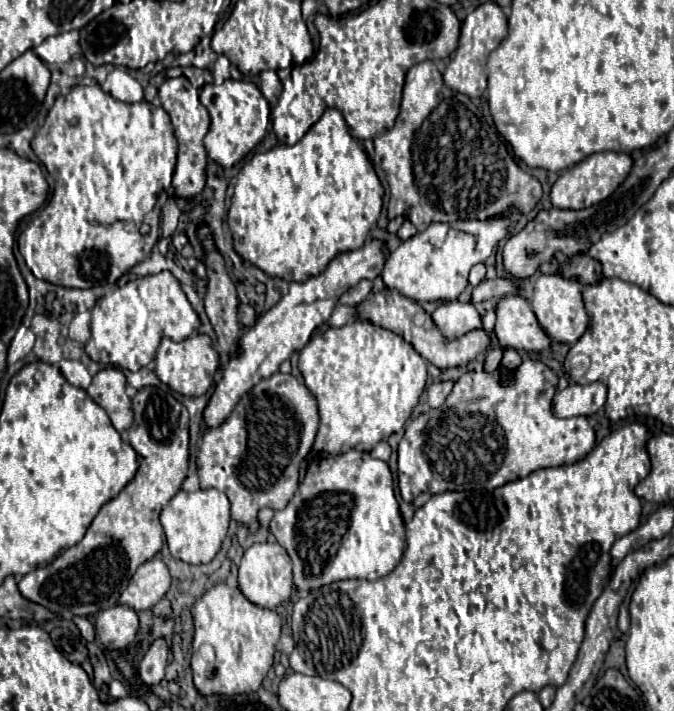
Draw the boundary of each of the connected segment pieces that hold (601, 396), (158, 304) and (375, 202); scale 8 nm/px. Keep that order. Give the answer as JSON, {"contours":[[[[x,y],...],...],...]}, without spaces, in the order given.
{"contours":[[[[592,382],[586,386],[570,384],[568,388],[560,390],[554,396],[554,414],[558,418],[572,418],[572,416],[590,416],[596,414],[606,402],[606,388],[600,382]]],[[[164,270],[164,272],[154,274],[154,276],[136,278],[128,284],[116,288],[112,294],[102,296],[96,302],[96,306],[92,308],[92,322],[90,322],[92,336],[86,344],[86,354],[98,364],[112,364],[112,366],[136,372],[138,368],[148,366],[154,360],[156,348],[160,346],[160,340],[164,336],[180,342],[180,340],[186,340],[198,326],[200,326],[200,318],[194,312],[194,308],[190,306],[186,294],[182,292],[180,282],[168,270]]],[[[330,108],[300,142],[292,146],[280,144],[264,154],[254,154],[254,158],[238,174],[227,223],[234,240],[234,250],[242,256],[242,260],[248,260],[272,278],[302,282],[320,274],[338,254],[358,250],[364,244],[370,228],[380,216],[383,198],[384,188],[366,152],[350,136],[342,114]]]]}

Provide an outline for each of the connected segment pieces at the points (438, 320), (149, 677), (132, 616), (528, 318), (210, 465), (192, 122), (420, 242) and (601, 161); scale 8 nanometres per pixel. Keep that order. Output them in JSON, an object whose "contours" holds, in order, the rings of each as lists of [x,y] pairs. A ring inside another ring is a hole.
{"contours":[[[[458,300],[440,304],[432,312],[432,320],[446,340],[454,340],[454,338],[482,326],[482,320],[480,320],[480,314],[476,312],[476,308],[470,302],[462,304]]],[[[156,638],[138,664],[140,680],[148,686],[158,684],[164,678],[164,668],[168,664],[168,646],[164,638]]],[[[114,606],[96,616],[94,628],[108,650],[122,650],[136,640],[138,614],[128,606]]],[[[504,296],[496,304],[496,326],[494,332],[498,336],[500,346],[516,348],[526,352],[540,352],[550,348],[552,340],[536,324],[536,316],[522,296]]],[[[276,372],[268,380],[256,384],[232,410],[230,418],[218,428],[210,428],[202,434],[200,452],[196,456],[200,488],[216,488],[224,492],[232,504],[232,520],[248,526],[250,534],[256,534],[258,510],[272,508],[282,510],[294,496],[298,488],[300,462],[312,450],[314,436],[318,428],[318,406],[308,388],[296,380],[292,374]]],[[[186,76],[166,78],[162,86],[158,88],[158,98],[162,102],[162,108],[168,112],[172,120],[174,136],[178,140],[178,164],[176,164],[174,178],[172,178],[174,194],[180,198],[192,198],[200,194],[206,184],[206,150],[204,150],[202,140],[210,126],[208,110],[200,104],[199,90],[190,84]]],[[[457,221],[430,224],[424,232],[402,242],[386,260],[382,280],[388,288],[416,302],[456,300],[468,286],[468,272],[474,264],[482,262],[476,256],[476,236],[458,230]]],[[[600,152],[584,158],[578,162],[574,168],[568,168],[554,184],[550,190],[550,202],[554,208],[564,208],[564,210],[580,210],[588,208],[592,204],[598,204],[606,200],[628,176],[632,168],[632,158],[628,154],[618,154],[618,152]]]]}

